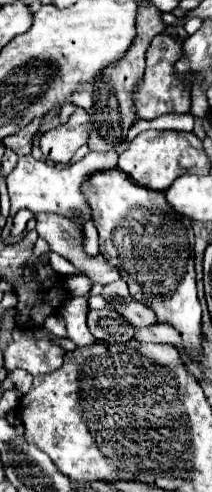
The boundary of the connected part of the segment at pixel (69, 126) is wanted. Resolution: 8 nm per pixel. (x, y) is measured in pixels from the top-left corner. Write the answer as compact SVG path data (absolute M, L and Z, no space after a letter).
M76 107L76 111L70 115L70 119L64 125L40 137L40 149L44 157L54 159L56 163L68 163L72 155L82 145L88 143L88 123L90 123L88 113Z

